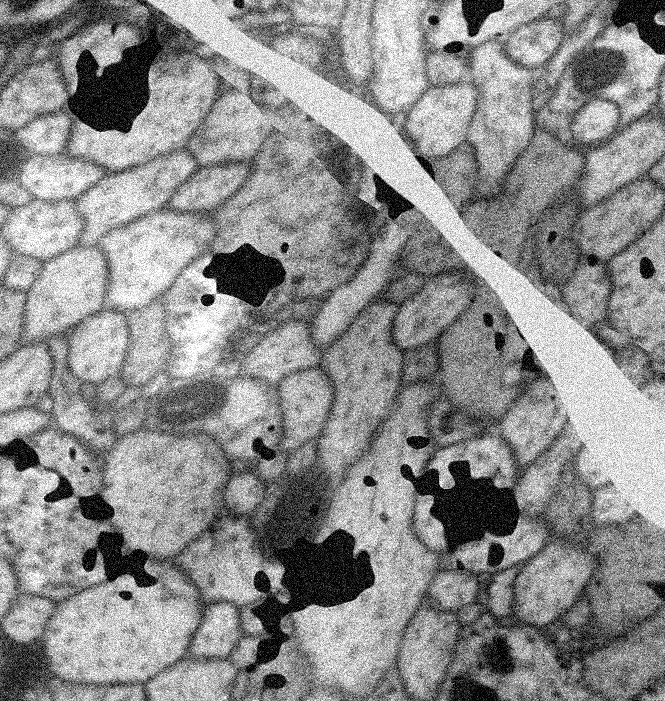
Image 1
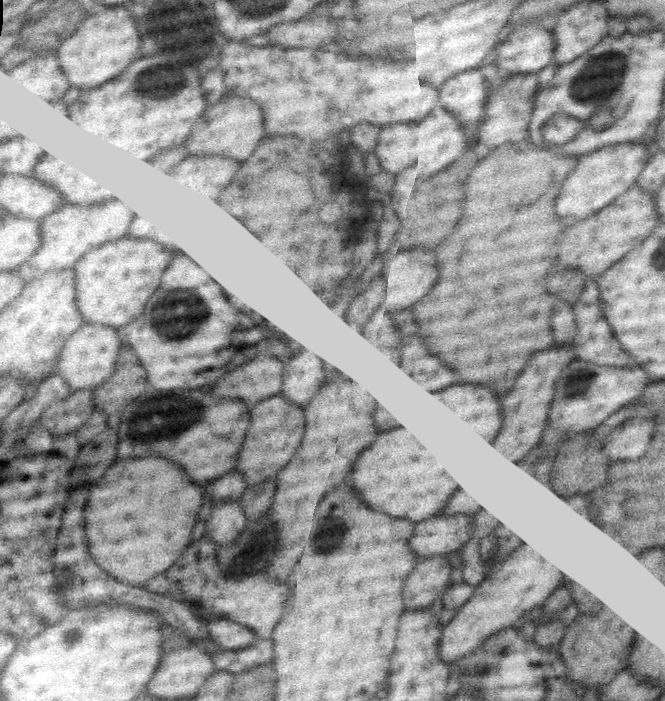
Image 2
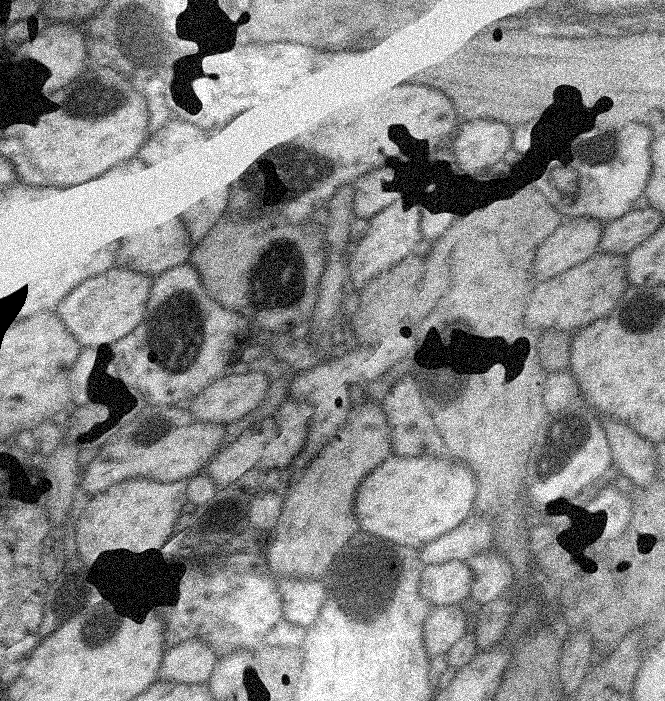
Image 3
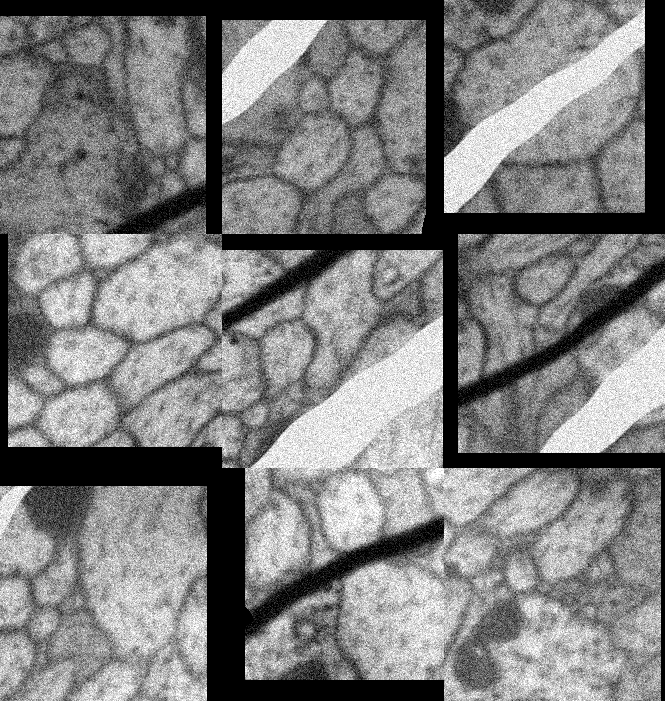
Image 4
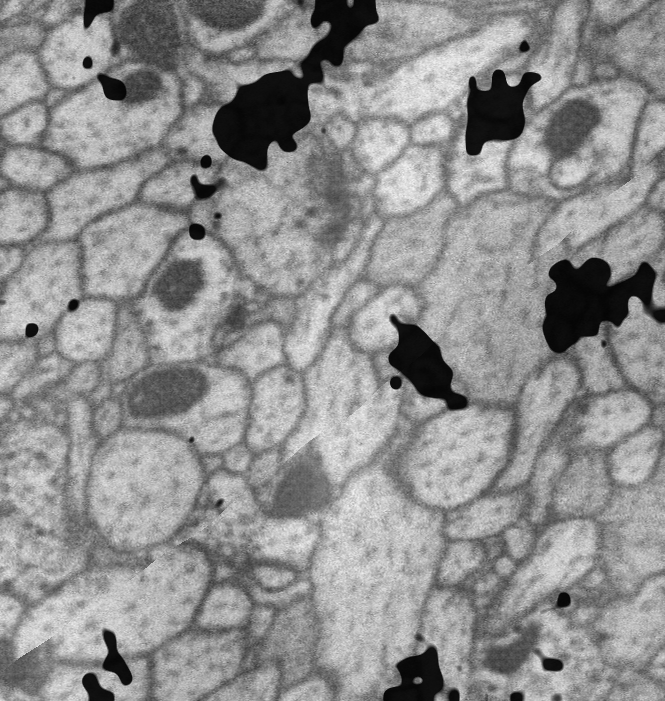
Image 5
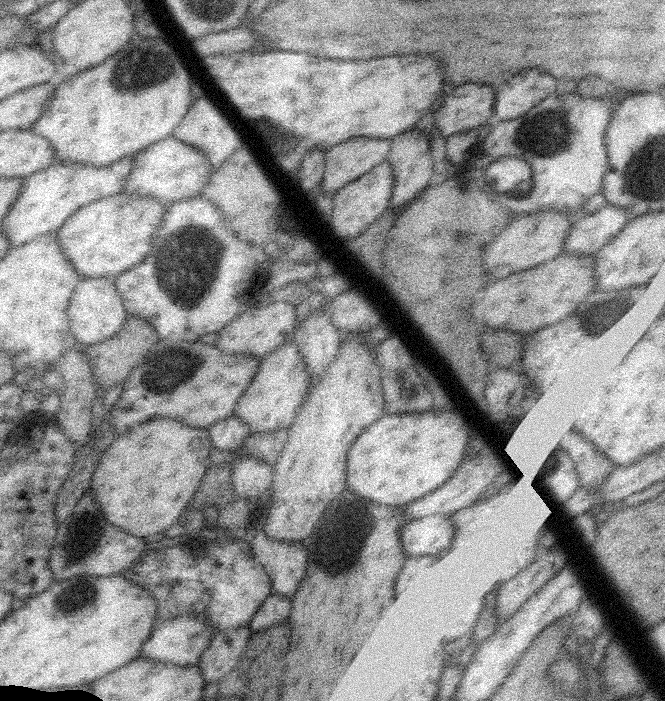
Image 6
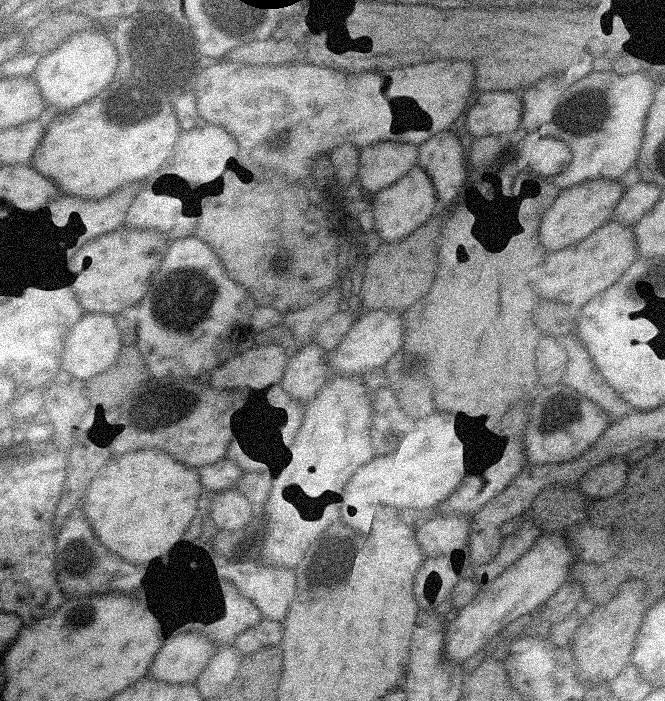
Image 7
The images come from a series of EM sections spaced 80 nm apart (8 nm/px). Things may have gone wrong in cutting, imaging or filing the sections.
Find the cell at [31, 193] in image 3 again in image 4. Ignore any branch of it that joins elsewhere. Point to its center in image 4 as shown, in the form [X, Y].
[174, 354]

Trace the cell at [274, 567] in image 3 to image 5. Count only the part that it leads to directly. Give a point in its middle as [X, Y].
[341, 388]

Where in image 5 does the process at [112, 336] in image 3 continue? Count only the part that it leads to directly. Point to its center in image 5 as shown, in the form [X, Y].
[118, 252]

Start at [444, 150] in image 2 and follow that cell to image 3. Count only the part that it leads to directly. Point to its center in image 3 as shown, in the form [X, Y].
[393, 233]

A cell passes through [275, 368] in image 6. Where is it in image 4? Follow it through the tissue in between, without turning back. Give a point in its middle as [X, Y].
[287, 349]

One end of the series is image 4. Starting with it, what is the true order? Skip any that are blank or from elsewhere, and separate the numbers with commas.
4, 1, 5, 2, 7, 6, 3

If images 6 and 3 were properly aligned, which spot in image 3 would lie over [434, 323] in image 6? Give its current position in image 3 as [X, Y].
[502, 317]

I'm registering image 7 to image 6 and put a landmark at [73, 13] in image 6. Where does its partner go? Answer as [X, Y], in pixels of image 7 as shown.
[52, 59]

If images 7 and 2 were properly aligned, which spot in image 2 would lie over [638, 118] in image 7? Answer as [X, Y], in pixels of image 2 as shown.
[651, 90]

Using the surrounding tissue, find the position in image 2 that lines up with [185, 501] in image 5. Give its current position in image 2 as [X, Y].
[187, 526]

